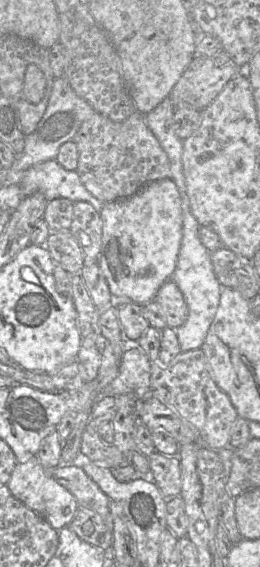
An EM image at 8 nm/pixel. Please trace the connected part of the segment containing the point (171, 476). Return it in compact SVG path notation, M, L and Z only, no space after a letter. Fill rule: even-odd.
M158 452L148 456L151 476L166 501L180 496L181 464L178 456L168 457Z

